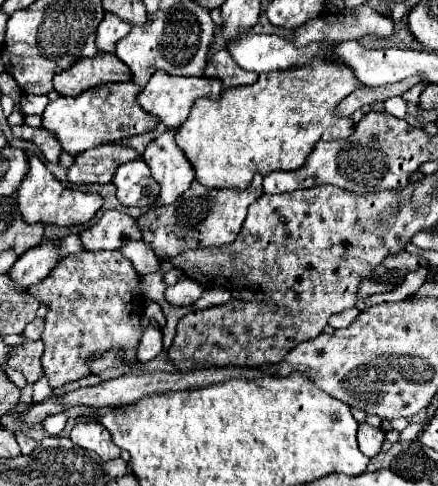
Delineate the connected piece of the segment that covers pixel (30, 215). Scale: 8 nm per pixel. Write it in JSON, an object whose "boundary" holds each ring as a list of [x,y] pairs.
{"boundary":[[[29,155],[29,165],[31,165],[29,173],[25,175],[17,191],[17,205],[25,223],[73,227],[73,225],[87,223],[101,209],[103,199],[97,193],[81,193],[81,191],[63,189],[63,185],[51,175],[51,171],[43,165],[43,161],[39,161],[39,157]]]}

